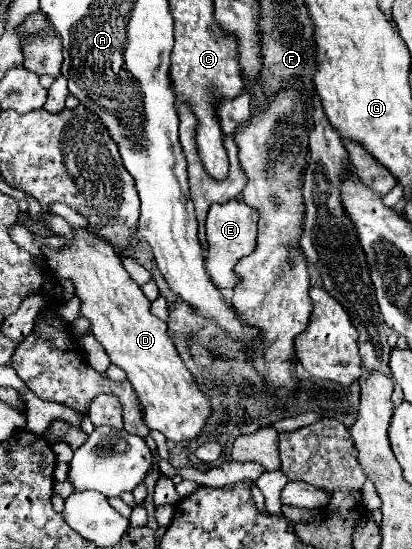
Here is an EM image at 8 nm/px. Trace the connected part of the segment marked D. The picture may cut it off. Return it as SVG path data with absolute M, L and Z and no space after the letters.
M74 229L74 233L74 241L66 241L66 247L56 253L44 247L52 271L58 277L74 281L76 295L82 299L80 315L90 319L92 335L106 349L110 361L128 375L128 381L144 405L146 425L158 429L174 443L198 439L212 415L210 397L202 393L180 359L174 341L166 333L168 325L150 313L150 301L130 279L128 271L122 267L120 255L110 243L92 237L88 229Z

